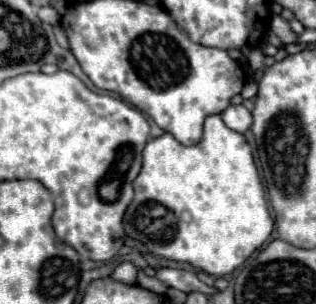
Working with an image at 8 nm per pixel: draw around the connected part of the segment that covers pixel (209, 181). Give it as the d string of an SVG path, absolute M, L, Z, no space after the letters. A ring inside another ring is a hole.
M219 115L205 119L203 137L193 147L181 145L171 133L151 139L133 189L135 197L123 217L127 237L143 243L151 255L189 263L215 277L231 275L273 231L251 147Z

